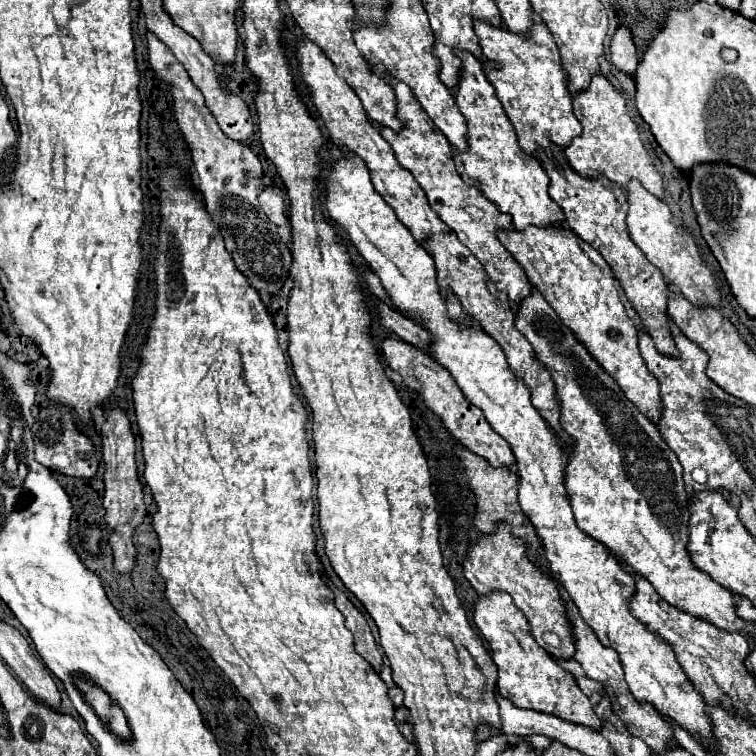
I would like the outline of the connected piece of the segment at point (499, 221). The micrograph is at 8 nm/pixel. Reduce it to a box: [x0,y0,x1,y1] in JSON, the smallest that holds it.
[379,75,529,311]

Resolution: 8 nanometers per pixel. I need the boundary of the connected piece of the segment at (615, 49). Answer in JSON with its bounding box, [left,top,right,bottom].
[611,27,637,77]

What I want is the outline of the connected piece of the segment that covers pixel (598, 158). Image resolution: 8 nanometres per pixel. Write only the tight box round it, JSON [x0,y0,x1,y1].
[563,73,663,199]

